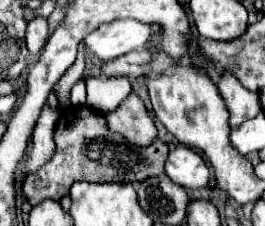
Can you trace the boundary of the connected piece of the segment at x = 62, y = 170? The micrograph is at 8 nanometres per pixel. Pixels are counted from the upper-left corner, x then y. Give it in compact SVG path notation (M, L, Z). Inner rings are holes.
M69 106L61 112L55 132L55 154L53 158L43 164L37 172L27 174L23 182L25 200L35 206L45 198L61 200L69 194L69 188L75 182L141 182L149 176L157 176L163 172L167 160L167 144L155 140L153 144L139 148L125 142L123 136L109 134L105 128L105 118L93 112L87 106ZM89 152L97 152L91 156Z

